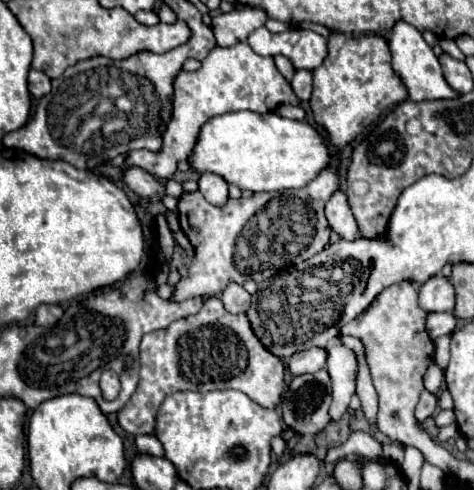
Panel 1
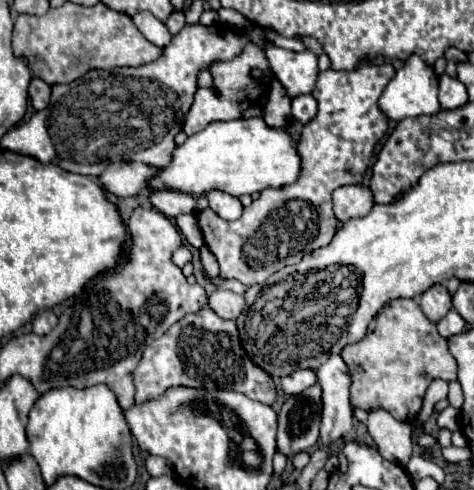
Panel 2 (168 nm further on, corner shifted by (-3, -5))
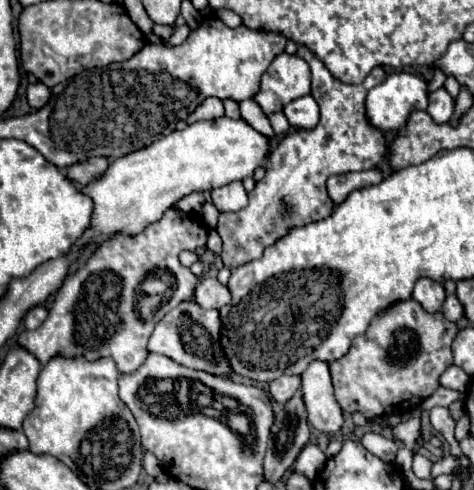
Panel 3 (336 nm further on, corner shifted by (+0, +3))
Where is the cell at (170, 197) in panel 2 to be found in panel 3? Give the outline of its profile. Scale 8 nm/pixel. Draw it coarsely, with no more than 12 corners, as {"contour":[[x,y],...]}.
{"contour":[[192,192],[176,204],[182,212],[198,212],[202,192]]}

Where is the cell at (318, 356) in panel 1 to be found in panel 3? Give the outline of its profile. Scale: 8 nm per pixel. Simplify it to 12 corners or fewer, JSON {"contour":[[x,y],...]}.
{"contour":[[300,376],[270,382],[270,396],[286,404],[300,390]]}

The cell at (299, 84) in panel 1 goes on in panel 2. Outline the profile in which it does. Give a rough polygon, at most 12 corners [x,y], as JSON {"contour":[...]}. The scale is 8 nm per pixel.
{"contour":[[313,94],[295,96],[291,114],[307,124],[317,114]]}

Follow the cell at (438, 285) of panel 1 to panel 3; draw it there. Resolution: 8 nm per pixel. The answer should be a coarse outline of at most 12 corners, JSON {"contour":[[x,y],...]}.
{"contour":[[420,278],[412,298],[426,312],[438,312],[446,292],[440,282]]}

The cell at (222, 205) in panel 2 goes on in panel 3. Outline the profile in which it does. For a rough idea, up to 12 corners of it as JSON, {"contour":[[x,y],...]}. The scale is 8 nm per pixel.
{"contour":[[242,182],[212,190],[220,212],[238,212],[248,202]]}

